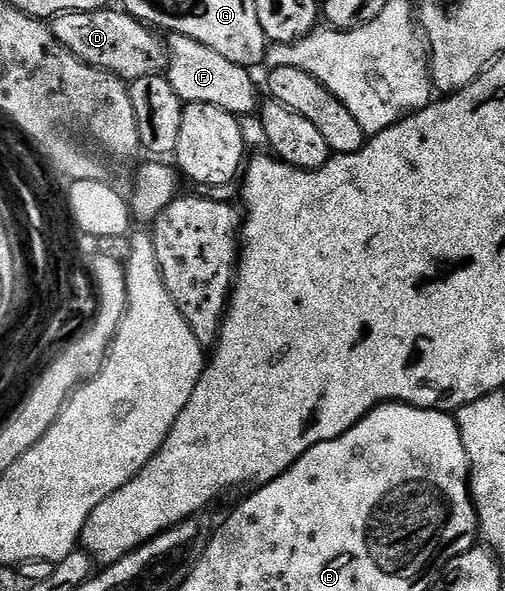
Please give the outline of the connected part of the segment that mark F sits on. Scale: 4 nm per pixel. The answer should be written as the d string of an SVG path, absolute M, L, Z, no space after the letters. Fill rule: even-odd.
M170 35L167 51L167 79L171 82L171 90L175 90L185 104L219 106L238 118L246 118L258 111L257 84L250 69L223 58L223 54L215 54L211 46L203 46L203 42L195 42L186 36Z

